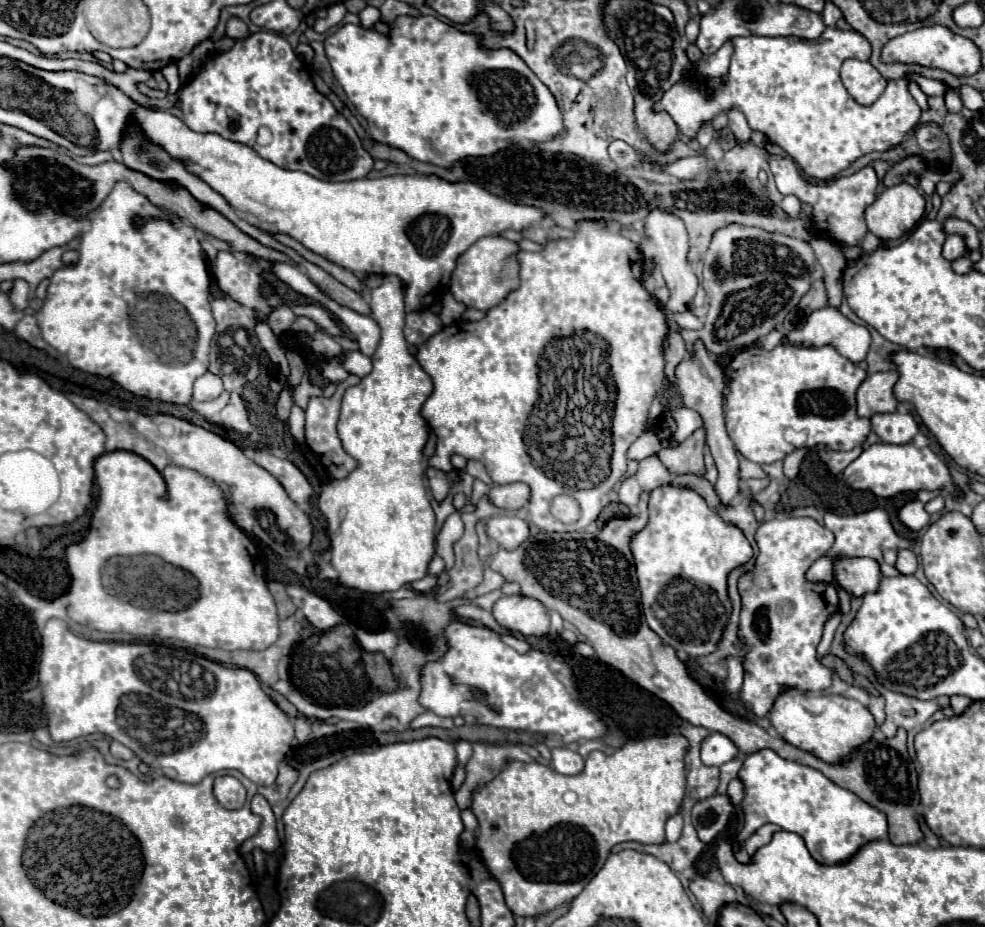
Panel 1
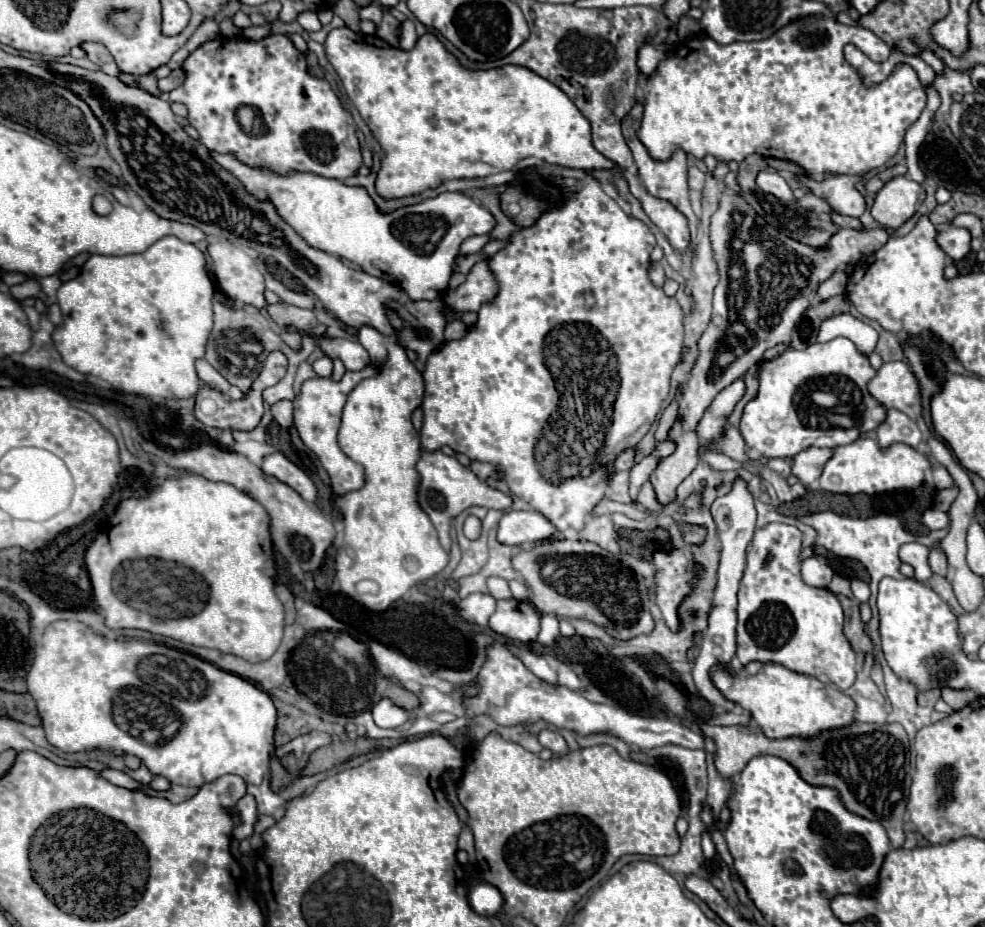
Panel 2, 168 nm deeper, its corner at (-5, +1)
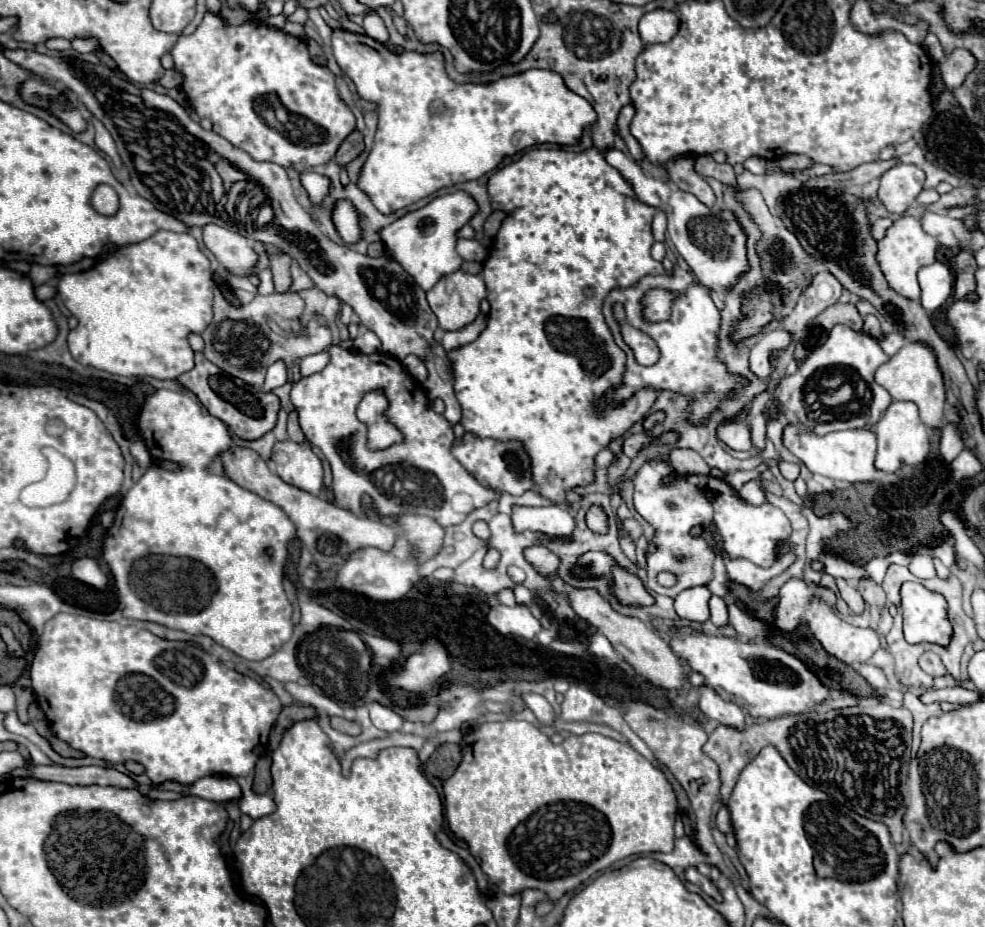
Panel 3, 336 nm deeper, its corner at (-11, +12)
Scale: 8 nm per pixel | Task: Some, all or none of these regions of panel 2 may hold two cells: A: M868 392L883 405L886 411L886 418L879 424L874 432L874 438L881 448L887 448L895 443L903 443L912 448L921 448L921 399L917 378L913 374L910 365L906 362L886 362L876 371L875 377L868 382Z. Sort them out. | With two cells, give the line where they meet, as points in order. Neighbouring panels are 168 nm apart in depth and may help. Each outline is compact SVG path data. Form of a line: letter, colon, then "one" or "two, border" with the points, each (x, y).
A: two, border (886, 411), (891, 408), (898, 409), (918, 420)

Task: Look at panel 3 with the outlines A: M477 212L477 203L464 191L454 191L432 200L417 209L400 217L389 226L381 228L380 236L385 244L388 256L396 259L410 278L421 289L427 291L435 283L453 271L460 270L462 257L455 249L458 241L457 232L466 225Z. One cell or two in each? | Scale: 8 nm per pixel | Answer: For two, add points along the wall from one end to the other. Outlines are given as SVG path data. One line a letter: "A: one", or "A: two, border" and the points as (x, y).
A: one

